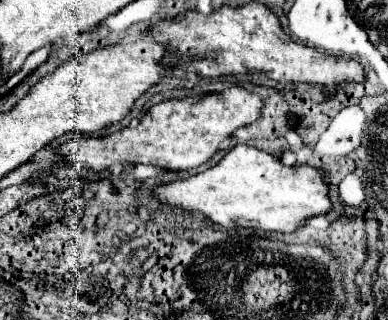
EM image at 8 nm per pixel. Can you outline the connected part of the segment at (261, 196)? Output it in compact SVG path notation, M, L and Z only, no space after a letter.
M248 144L234 146L216 166L196 176L158 186L154 196L172 208L198 212L222 228L246 226L274 232L294 232L308 218L328 214L332 210L324 170L308 164L286 166L276 156Z

